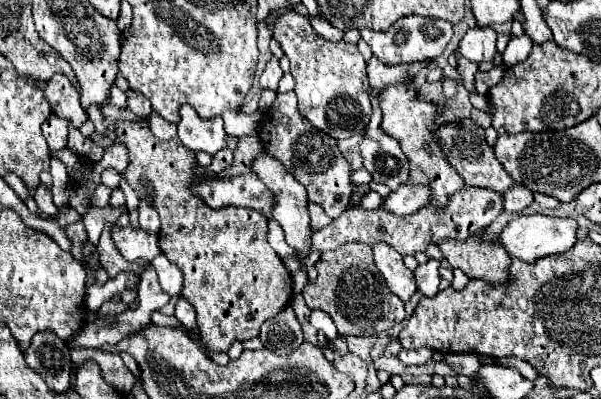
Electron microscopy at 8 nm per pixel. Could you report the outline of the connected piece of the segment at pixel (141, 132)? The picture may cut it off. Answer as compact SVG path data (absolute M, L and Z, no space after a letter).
M121 121L117 135L129 149L131 163L125 169L129 185L139 197L147 191L145 185L155 193L153 205L161 217L161 251L183 273L181 297L195 307L205 351L229 351L233 341L257 337L261 323L277 315L293 297L293 277L267 241L267 217L245 207L211 209L195 197L189 185L203 177L191 171L197 163L195 155L181 147L177 137L171 141L155 139L147 121Z

